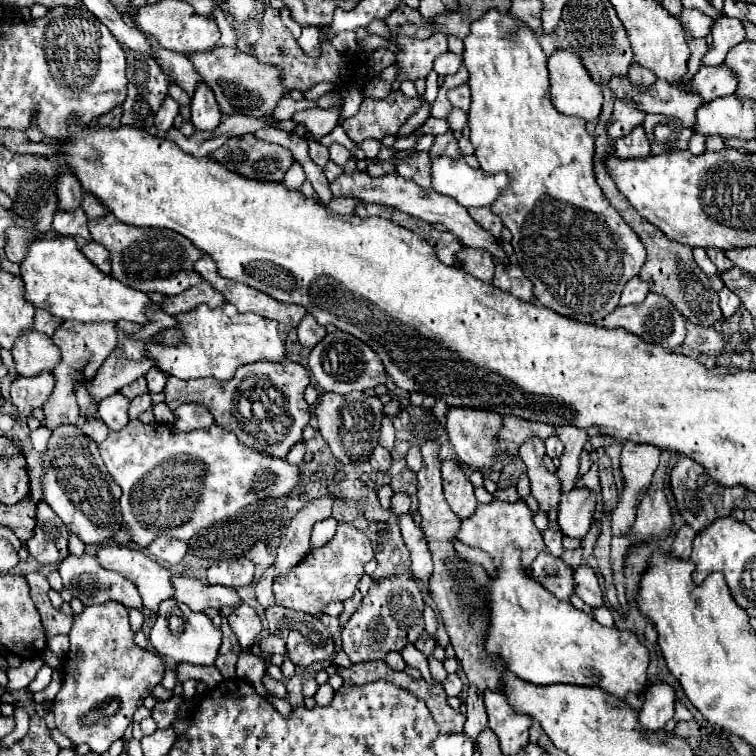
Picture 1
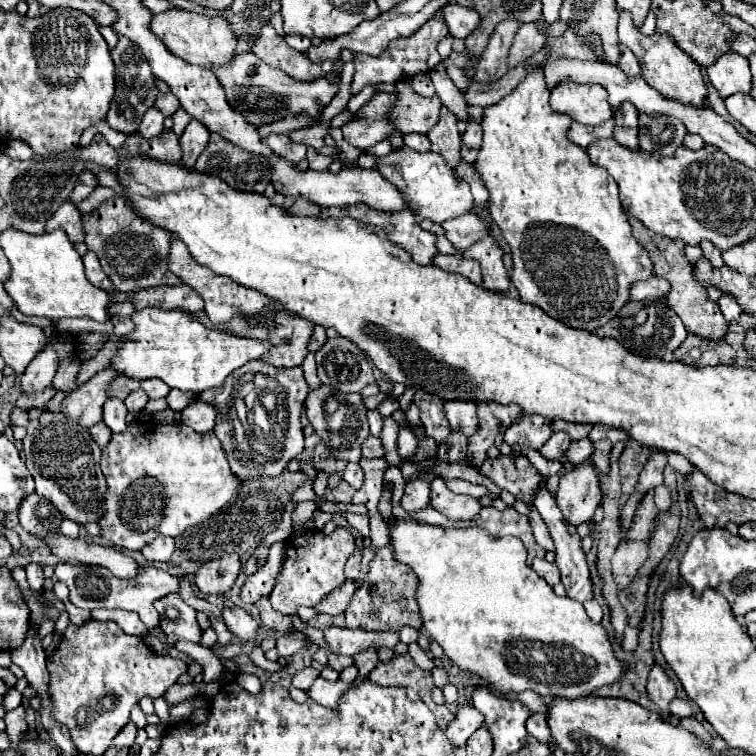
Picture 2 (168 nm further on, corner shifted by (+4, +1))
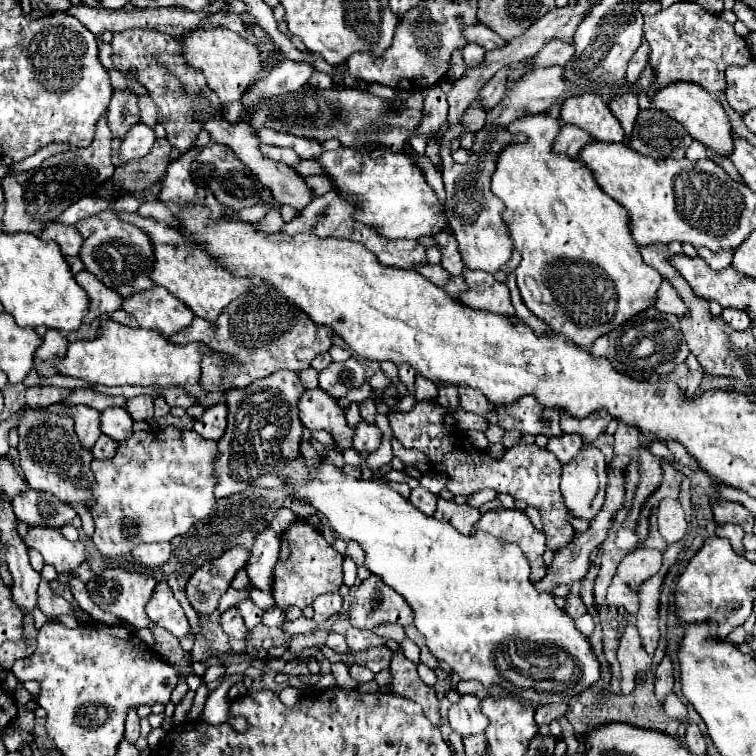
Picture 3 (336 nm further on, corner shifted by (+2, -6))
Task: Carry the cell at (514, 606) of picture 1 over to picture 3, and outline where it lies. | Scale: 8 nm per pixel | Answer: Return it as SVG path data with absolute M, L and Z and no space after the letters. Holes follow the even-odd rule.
M296 458L296 460L292 460L290 464L286 464L286 468L282 470L282 476L284 476L286 484L288 484L288 494L300 496L300 498L304 498L306 502L310 502L320 514L324 514L324 516L330 520L332 530L334 530L340 538L360 542L360 546L362 546L364 552L366 552L366 562L364 562L364 566L366 566L372 574L380 576L388 586L392 586L398 594L402 594L402 596L406 598L406 602L408 602L408 604L412 606L412 610L414 610L414 626L416 626L418 632L426 638L426 646L430 648L430 652L432 652L436 658L444 660L444 662L452 668L452 672L456 672L462 680L478 680L478 682L484 684L488 690L490 690L492 686L500 684L500 686L504 686L506 690L518 692L518 694L524 696L524 698L534 700L534 696L536 696L536 702L538 702L538 704L568 702L570 698L582 694L586 688L594 686L594 684L600 680L600 662L598 662L596 654L592 652L592 646L590 646L588 638L582 636L582 632L576 628L574 620L570 620L570 616L568 616L562 608L558 608L558 606L554 604L552 594L548 594L548 592L538 592L538 590L534 588L534 584L530 582L530 566L528 566L528 560L526 560L524 552L518 548L518 544L502 542L502 540L498 540L498 538L494 538L494 536L490 536L488 532L482 532L482 530L478 530L478 532L474 532L474 534L470 534L470 536L464 536L464 534L460 534L458 530L454 530L454 526L442 524L442 522L436 520L436 518L424 516L424 512L420 512L418 508L414 508L408 500L404 500L404 498L402 498L396 490L392 490L390 486L378 484L378 482L372 482L372 480L360 480L360 478L346 476L340 468L336 468L336 466L328 464L328 462L322 462L322 464L318 466L318 470L308 470L306 464L304 464L304 460L302 460L302 458Z

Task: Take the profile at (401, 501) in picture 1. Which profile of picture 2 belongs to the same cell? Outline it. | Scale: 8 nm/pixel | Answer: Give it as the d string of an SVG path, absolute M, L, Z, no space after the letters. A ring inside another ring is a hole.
M416 479L406 483L406 493L402 497L402 509L406 511L420 511L426 509L430 503L430 481Z

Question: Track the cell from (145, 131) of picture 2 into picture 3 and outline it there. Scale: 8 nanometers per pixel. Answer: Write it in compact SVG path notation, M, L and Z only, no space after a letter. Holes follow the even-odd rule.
M134 124L134 128L130 128L130 132L126 134L124 142L122 142L122 152L120 152L120 162L128 162L128 160L136 160L142 158L150 152L150 148L156 142L156 134L148 124Z

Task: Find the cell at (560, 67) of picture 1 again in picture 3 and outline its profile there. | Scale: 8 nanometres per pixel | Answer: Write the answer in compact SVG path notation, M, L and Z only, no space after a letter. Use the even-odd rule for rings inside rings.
M582 94L570 96L562 102L560 118L566 124L574 124L586 132L590 132L596 140L604 142L622 142L624 132L608 104L598 94Z

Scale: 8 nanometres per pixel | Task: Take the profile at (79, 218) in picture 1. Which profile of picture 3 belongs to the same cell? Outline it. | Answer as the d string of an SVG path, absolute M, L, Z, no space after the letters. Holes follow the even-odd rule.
M62 222L48 224L48 228L40 232L40 238L54 240L66 256L78 256L80 248L82 248L82 236L78 234L76 226L72 226L72 224L62 224Z

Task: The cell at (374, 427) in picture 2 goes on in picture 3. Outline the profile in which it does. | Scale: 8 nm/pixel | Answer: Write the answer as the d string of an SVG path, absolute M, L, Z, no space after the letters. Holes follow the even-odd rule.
M374 396L360 404L360 414L362 414L362 420L364 420L364 422L374 424L374 418L376 418L376 404L374 404Z

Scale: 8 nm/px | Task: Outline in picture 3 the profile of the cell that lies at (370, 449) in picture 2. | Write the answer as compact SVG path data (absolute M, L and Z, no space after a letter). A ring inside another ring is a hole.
M358 422L356 434L354 434L354 450L364 454L364 456L372 454L374 450L378 450L380 438L382 438L382 432L374 424Z

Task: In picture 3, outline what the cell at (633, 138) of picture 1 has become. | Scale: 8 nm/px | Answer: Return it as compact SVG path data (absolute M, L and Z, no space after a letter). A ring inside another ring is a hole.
M634 94L630 96L620 96L618 100L612 100L610 104L610 110L612 114L620 120L624 132L626 132L626 142L630 140L630 132L634 128L634 122L636 122L636 116L638 116L638 98Z

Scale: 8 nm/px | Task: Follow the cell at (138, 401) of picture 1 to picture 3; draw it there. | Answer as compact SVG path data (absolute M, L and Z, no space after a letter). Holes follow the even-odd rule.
M136 396L126 402L126 410L134 420L150 420L154 416L152 398L150 396Z

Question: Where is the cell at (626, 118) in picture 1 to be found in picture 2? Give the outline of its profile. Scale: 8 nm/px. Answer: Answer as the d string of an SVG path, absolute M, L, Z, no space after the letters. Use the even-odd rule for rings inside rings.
M572 121L570 129L568 129L568 139L574 141L576 145L580 145L582 149L586 149L592 141L596 139L602 139L602 137L612 137L612 131L614 131L614 121L606 121L606 123L600 123L600 125L582 125L582 123L576 123Z

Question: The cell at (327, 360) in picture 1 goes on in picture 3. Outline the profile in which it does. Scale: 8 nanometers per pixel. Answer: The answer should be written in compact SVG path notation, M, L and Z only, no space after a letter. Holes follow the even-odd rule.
M352 356L346 362L332 362L320 372L320 388L334 398L344 398L352 388L366 382L364 366Z

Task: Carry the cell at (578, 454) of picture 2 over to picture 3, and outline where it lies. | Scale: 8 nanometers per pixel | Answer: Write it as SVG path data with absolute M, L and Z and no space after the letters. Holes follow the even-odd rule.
M416 402L410 412L400 412L400 410L388 412L388 420L394 430L394 438L402 446L422 450L430 458L434 470L450 478L448 490L452 494L470 496L482 488L506 492L514 500L524 500L528 506L534 506L540 510L542 524L544 524L542 532L546 536L546 546L552 552L570 544L574 536L574 528L568 522L570 512L562 504L562 494L558 488L560 474L562 474L562 462L550 456L546 448L540 448L536 444L526 444L522 440L518 440L510 450L506 450L502 460L492 460L484 450L478 450L470 442L464 442L460 430L442 428L442 418L446 412L448 410L442 406L436 406L430 402Z

